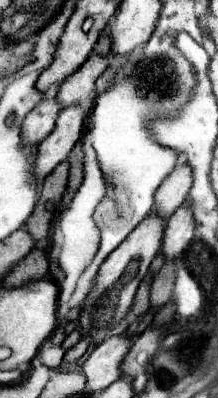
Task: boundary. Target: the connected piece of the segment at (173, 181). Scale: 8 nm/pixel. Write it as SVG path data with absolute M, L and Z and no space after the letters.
M177 164L171 176L161 184L159 192L155 194L155 208L153 212L159 212L159 216L171 216L185 200L193 184L193 172L189 164Z

